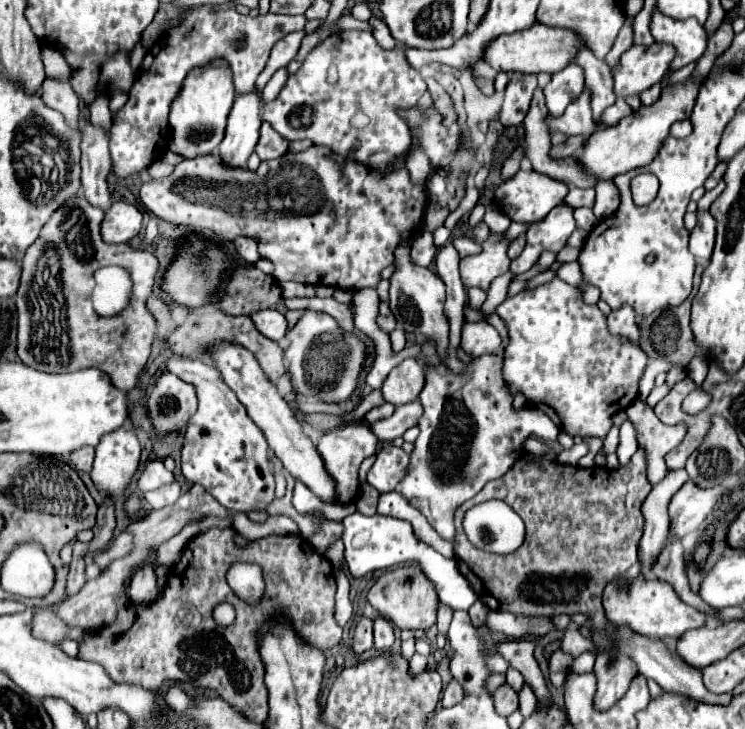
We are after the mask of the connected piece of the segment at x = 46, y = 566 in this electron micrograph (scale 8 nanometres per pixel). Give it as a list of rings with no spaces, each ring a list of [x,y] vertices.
[[[22,543],[2,565],[2,589],[14,597],[44,597],[54,585],[54,569],[38,543]]]

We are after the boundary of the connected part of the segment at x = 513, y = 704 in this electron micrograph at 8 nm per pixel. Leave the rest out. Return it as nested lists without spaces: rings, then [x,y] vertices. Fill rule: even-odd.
[[[502,685],[494,693],[494,707],[498,713],[502,711],[516,711],[518,709],[518,695],[510,685]]]

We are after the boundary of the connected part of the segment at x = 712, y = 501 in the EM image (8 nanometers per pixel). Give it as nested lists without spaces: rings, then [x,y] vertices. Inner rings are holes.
[[[692,481],[684,483],[682,489],[670,501],[670,531],[664,547],[668,547],[676,537],[682,539],[688,533],[694,533],[702,527],[702,523],[712,515],[712,509],[722,497],[726,487],[702,489]]]

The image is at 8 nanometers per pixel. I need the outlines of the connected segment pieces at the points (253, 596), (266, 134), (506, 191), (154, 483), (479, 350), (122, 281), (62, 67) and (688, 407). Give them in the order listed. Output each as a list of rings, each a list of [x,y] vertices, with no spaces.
[[[234,563],[228,571],[228,583],[246,603],[256,603],[264,593],[262,569],[254,563]]]
[[[262,121],[260,139],[258,139],[258,145],[256,145],[258,157],[260,157],[262,161],[266,161],[266,159],[278,159],[278,157],[282,157],[286,151],[288,151],[288,141],[282,139],[282,137],[270,127],[270,123],[264,123],[264,121]]]
[[[518,171],[512,179],[502,183],[496,189],[496,203],[502,207],[502,211],[512,219],[512,221],[522,221],[522,223],[536,223],[540,221],[546,213],[550,213],[554,207],[564,203],[564,197],[568,195],[568,185],[562,181],[556,181],[548,175],[542,175],[538,171]]]
[[[152,461],[142,471],[142,475],[138,479],[138,487],[140,487],[140,491],[146,493],[146,491],[158,489],[162,485],[170,485],[172,481],[176,481],[176,475],[172,471],[168,471],[162,461]]]
[[[464,323],[462,327],[462,349],[470,357],[500,353],[502,337],[490,323]]]
[[[108,265],[94,273],[96,285],[92,289],[94,311],[102,317],[114,317],[130,305],[132,279],[124,267]]]
[[[50,45],[42,47],[40,51],[42,51],[42,63],[46,67],[46,75],[70,81],[70,65],[66,63],[66,59]]]
[[[694,391],[694,393],[684,401],[684,411],[686,411],[686,413],[700,413],[700,411],[708,405],[708,401],[710,401],[710,397],[708,397],[706,393]]]

